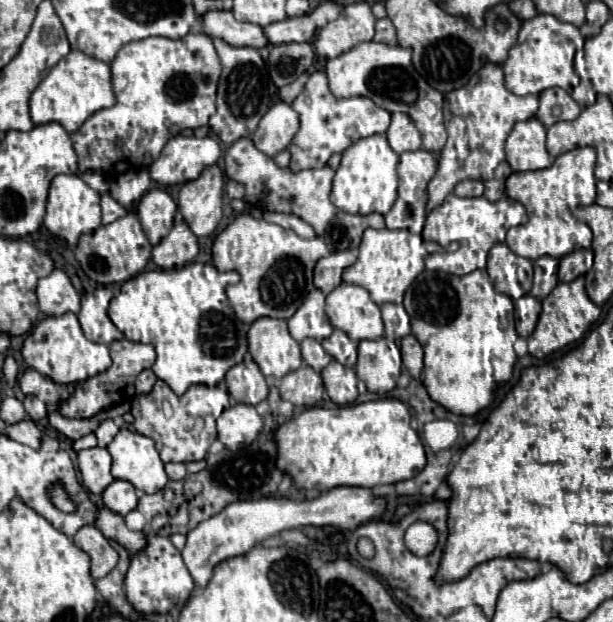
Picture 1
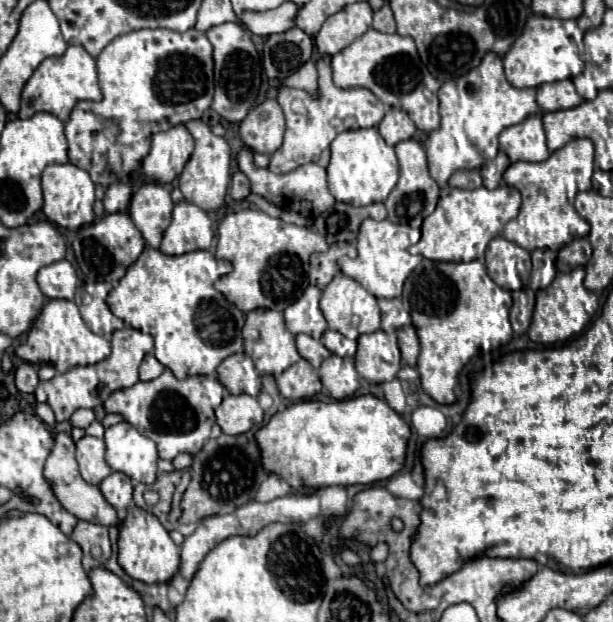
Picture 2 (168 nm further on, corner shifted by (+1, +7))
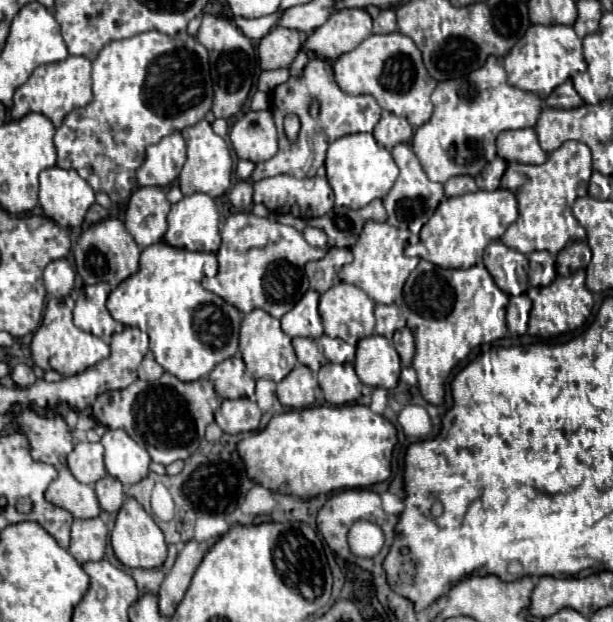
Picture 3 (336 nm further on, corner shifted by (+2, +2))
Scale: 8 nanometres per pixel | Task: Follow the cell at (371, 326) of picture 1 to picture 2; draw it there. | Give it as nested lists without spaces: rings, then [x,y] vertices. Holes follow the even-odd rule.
[[[342,272],[336,274],[334,280],[322,290],[320,310],[324,312],[324,318],[328,322],[328,328],[344,334],[346,338],[356,340],[360,334],[380,330],[380,308],[376,304],[376,298],[370,292],[366,292],[356,280],[344,276]],[[352,316],[358,316],[358,326],[352,324]]]

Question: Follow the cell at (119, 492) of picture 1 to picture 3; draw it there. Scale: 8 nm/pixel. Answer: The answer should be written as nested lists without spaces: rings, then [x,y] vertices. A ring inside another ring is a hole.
[[[107,475],[95,483],[95,493],[97,493],[101,509],[107,513],[117,513],[125,501],[123,483],[111,475]]]

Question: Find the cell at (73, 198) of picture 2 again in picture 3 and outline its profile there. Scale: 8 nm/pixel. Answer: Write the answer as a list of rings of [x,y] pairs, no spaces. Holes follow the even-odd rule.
[[[51,167],[39,175],[39,183],[39,205],[49,219],[61,227],[79,227],[85,221],[87,209],[95,203],[95,191],[87,185],[87,181],[83,181],[83,177],[79,177],[79,173],[73,169]]]

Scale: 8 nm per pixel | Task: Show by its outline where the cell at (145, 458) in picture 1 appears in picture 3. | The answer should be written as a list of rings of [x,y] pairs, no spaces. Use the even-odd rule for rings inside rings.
[[[109,429],[101,437],[101,443],[105,447],[105,467],[111,477],[123,485],[133,485],[149,475],[151,457],[147,449],[135,443],[125,429]]]

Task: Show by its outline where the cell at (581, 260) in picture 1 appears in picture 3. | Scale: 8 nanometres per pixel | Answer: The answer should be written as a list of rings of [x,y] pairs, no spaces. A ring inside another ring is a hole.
[[[586,241],[567,245],[556,259],[556,271],[560,276],[568,277],[568,273],[575,273],[577,269],[585,269],[592,258],[591,250]]]

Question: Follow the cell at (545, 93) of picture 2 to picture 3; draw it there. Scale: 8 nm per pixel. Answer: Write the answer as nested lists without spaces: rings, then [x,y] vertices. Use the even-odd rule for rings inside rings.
[[[565,81],[557,89],[553,89],[553,93],[545,99],[547,107],[559,107],[559,109],[573,109],[573,107],[579,107],[581,103],[583,99],[577,95],[571,81]]]

